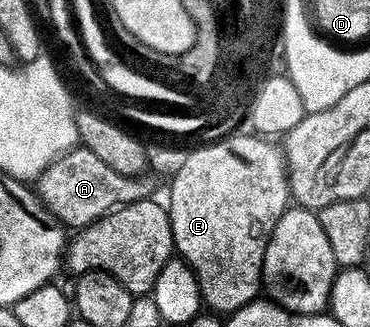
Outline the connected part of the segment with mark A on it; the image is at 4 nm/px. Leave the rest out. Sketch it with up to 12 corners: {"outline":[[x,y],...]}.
{"outline":[[80,146],[38,186],[61,223],[86,227],[149,199],[154,182],[122,175]]}

